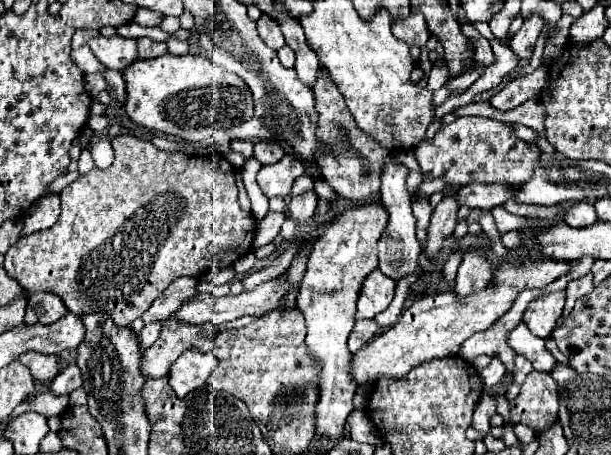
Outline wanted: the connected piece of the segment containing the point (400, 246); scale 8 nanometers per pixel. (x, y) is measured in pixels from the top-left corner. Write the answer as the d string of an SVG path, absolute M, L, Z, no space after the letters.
M390 155L388 163L384 167L382 173L382 203L386 205L388 211L388 227L382 233L382 239L378 241L378 257L380 257L380 269L390 277L390 279L402 279L410 273L414 273L418 269L418 255L422 253L422 249L418 247L418 239L414 233L414 215L410 211L410 193L406 189L406 175L408 169L398 165L396 157Z

